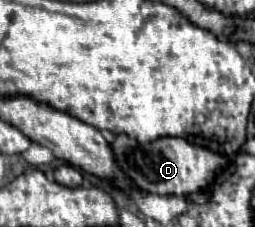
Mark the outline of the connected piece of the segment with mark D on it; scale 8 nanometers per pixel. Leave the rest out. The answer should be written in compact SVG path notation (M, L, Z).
M116 134L110 144L114 158L120 170L142 190L154 194L194 194L208 186L208 182L216 176L220 168L224 168L226 160L202 146L188 144L184 138L158 138L148 144L140 144L126 134Z

